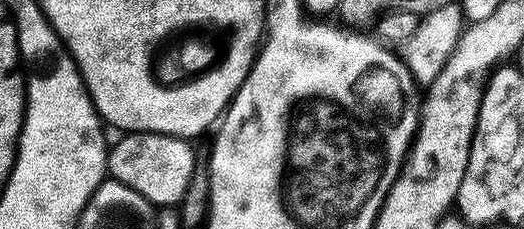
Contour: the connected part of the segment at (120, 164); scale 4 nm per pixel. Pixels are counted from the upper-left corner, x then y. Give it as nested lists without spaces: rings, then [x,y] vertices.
[[[129,132],[119,144],[110,149],[107,154],[107,170],[112,181],[122,182],[124,186],[137,190],[141,195],[152,202],[154,207],[176,207],[181,197],[187,192],[187,184],[193,175],[195,155],[188,141],[183,138],[172,138],[169,134],[142,134]]]

